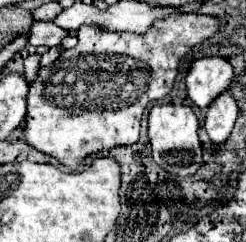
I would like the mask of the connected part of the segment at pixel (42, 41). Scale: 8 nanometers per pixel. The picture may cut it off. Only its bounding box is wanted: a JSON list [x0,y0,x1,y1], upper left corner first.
[28,21,68,47]

